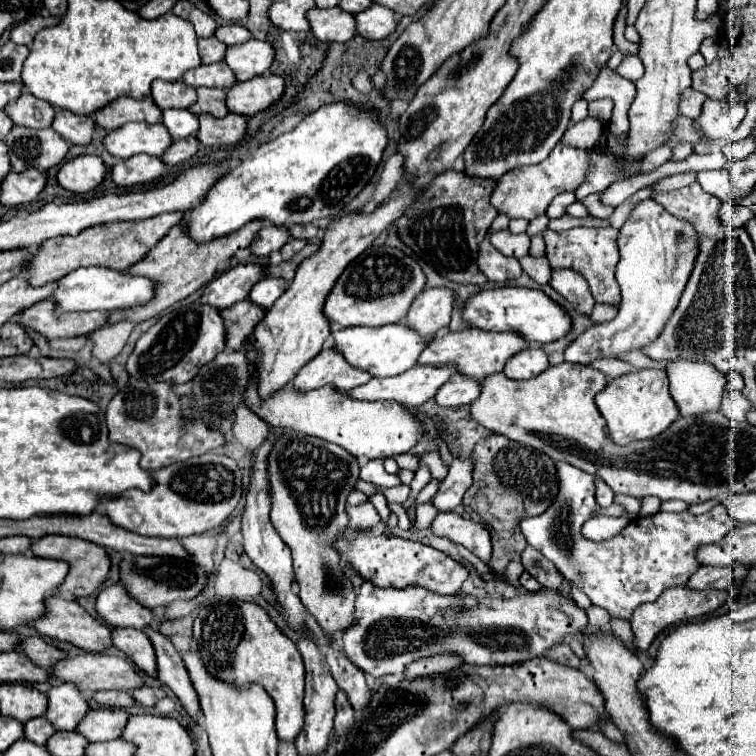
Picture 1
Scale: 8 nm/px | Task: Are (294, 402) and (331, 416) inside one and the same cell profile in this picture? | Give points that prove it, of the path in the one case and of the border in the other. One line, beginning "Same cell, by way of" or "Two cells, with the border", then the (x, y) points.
Same cell, by way of (313, 411)

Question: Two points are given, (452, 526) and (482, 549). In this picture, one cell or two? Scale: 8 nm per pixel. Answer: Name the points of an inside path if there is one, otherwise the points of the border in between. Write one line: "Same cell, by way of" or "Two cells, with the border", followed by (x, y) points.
Same cell, by way of (474, 527)

